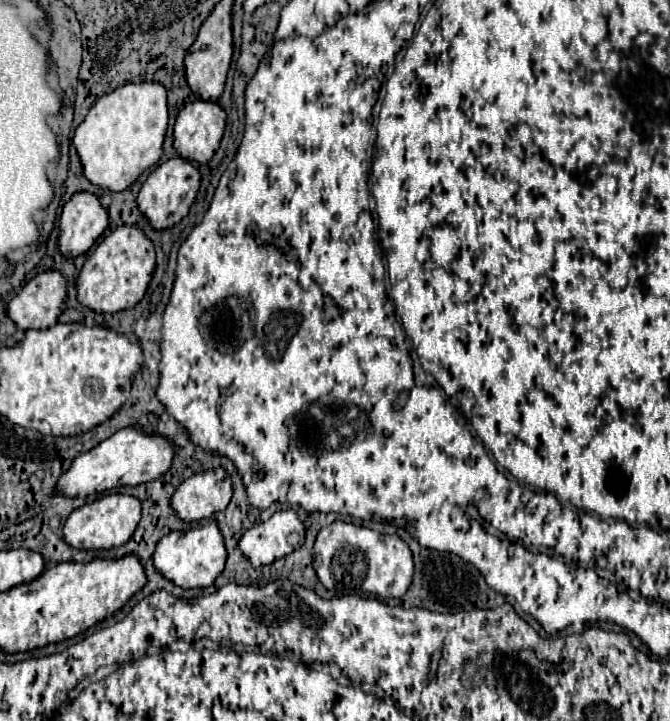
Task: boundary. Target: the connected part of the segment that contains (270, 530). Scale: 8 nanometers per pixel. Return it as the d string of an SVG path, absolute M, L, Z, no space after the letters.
M289 508L275 512L269 520L259 522L245 532L239 540L239 550L253 568L261 568L291 554L303 540L305 528L297 514Z

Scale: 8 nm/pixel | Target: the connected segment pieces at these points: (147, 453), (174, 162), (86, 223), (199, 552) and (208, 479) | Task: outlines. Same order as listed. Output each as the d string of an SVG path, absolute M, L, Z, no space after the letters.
M123 428L111 438L103 440L99 446L77 456L77 460L73 460L73 464L61 474L61 480L57 480L57 484L61 484L61 492L65 492L65 496L89 498L97 492L105 492L111 488L137 486L155 480L169 470L171 458L173 446L165 438L147 436L135 428Z
M175 156L175 158L169 158L167 162L159 164L149 176L147 180L143 182L141 190L139 190L139 196L137 196L137 206L139 206L139 212L149 220L151 228L155 230L165 230L165 228L171 228L173 224L177 224L183 216L187 216L195 196L197 196L197 190L199 190L199 170Z
M87 192L75 194L59 216L61 234L57 240L59 254L63 258L75 258L85 254L93 242L107 228L107 210L101 208L99 198Z
M209 522L199 528L189 528L187 534L171 532L167 536L163 536L153 552L153 566L161 576L171 580L175 586L179 586L183 590L191 590L191 588L211 586L213 580L223 572L225 558L227 558L227 552L225 552L223 536L221 536L217 524Z
M223 470L195 474L183 480L173 494L173 512L183 522L199 522L227 508L231 500L231 480Z

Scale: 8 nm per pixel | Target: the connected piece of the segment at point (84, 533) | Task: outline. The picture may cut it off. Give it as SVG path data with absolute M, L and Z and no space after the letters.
M125 494L103 496L71 512L63 528L63 540L75 550L113 550L117 546L123 546L131 538L133 530L139 524L139 518L141 518L141 506L139 500L135 500L133 496Z

